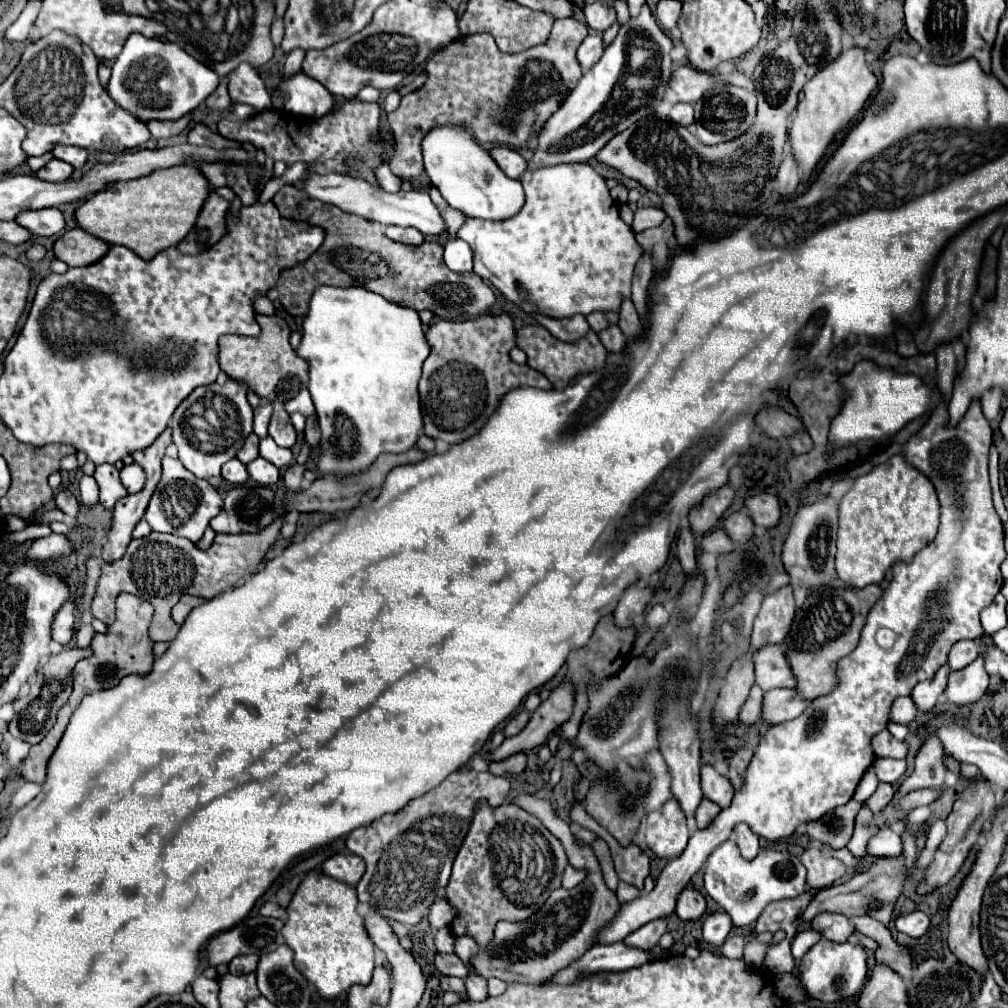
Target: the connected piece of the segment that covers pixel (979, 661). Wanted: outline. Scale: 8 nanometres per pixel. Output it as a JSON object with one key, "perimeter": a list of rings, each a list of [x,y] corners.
{"perimeter":[[[978,655],[968,667],[952,671],[946,687],[946,697],[952,705],[968,705],[978,701],[988,689],[988,673],[984,669],[984,659]]]}

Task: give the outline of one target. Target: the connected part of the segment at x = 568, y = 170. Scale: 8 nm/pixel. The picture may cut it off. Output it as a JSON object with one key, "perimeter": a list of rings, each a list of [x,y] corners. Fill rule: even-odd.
{"perimeter":[[[562,163],[562,165],[552,165],[552,167],[540,167],[534,171],[526,171],[522,175],[524,181],[524,193],[526,193],[526,203],[524,207],[510,219],[502,219],[502,221],[484,221],[484,219],[476,219],[476,217],[466,217],[464,225],[458,229],[460,235],[456,235],[458,239],[464,239],[472,251],[474,251],[474,273],[478,277],[482,277],[484,281],[490,281],[508,301],[516,303],[522,311],[526,313],[544,313],[544,315],[552,315],[554,319],[564,319],[570,315],[588,315],[592,311],[618,311],[622,297],[630,297],[630,285],[632,285],[632,273],[634,273],[634,265],[642,255],[642,247],[636,243],[634,239],[634,231],[620,219],[618,215],[618,205],[612,201],[610,191],[606,181],[586,163]]]}

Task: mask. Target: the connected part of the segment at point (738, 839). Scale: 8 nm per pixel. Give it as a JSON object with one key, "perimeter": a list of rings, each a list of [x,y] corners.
{"perimeter":[[[740,823],[736,829],[734,829],[734,843],[740,847],[740,853],[744,859],[754,859],[760,851],[760,845],[758,845],[758,837],[748,829],[744,827],[744,823]]]}

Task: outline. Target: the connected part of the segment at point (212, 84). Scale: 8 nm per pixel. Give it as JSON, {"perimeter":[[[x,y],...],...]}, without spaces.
{"perimeter":[[[130,35],[120,57],[112,65],[112,79],[108,85],[110,97],[130,115],[140,121],[150,119],[180,119],[192,113],[204,99],[214,93],[220,77],[216,71],[206,67],[188,55],[182,47],[170,41],[148,39],[144,35]]]}

